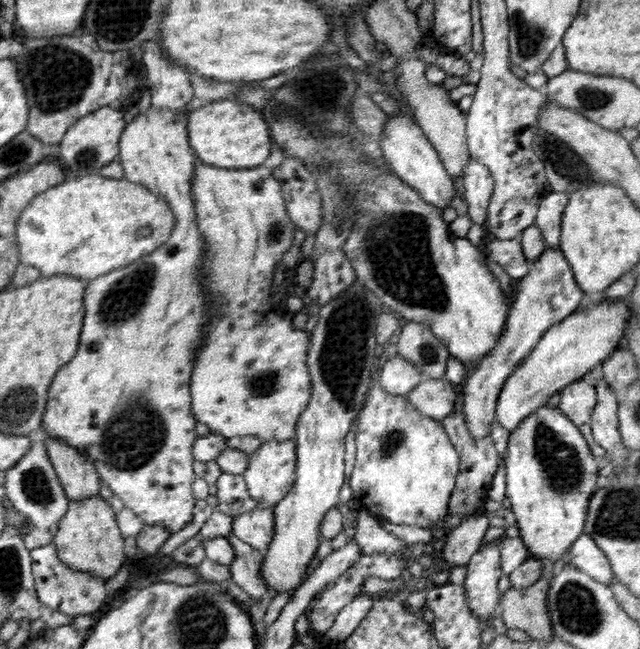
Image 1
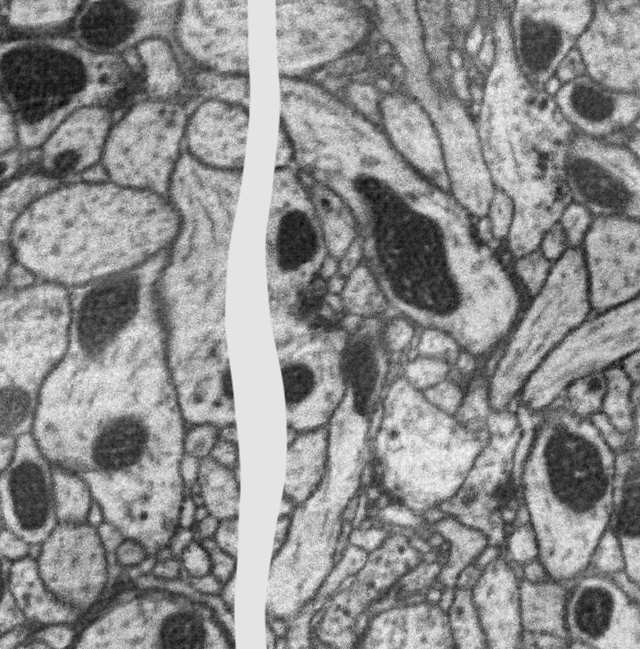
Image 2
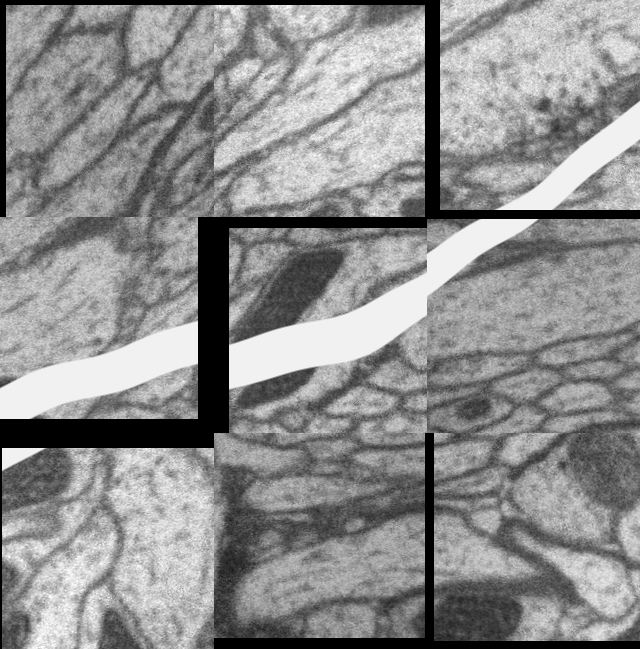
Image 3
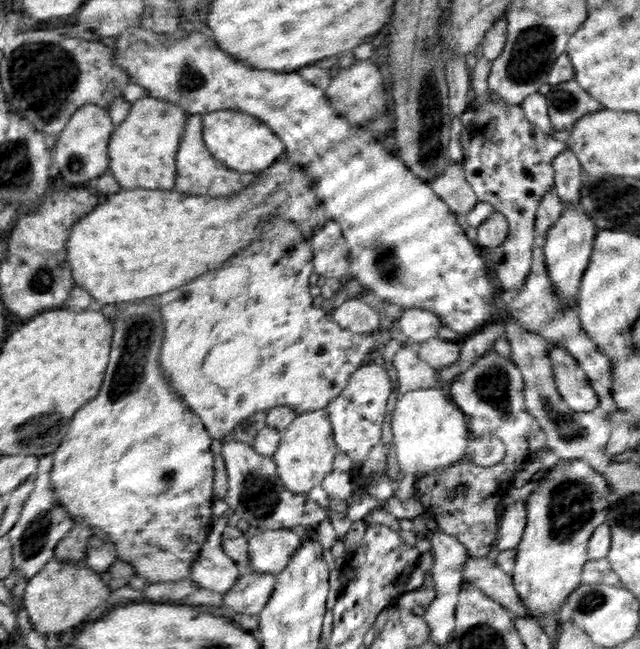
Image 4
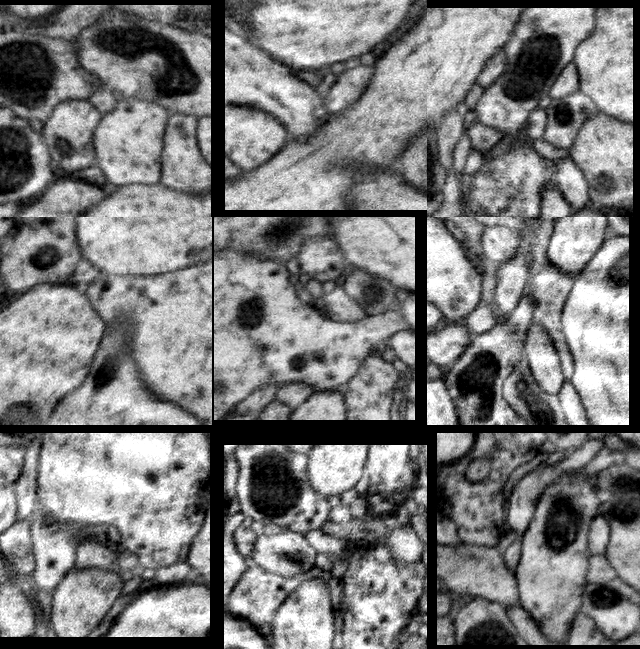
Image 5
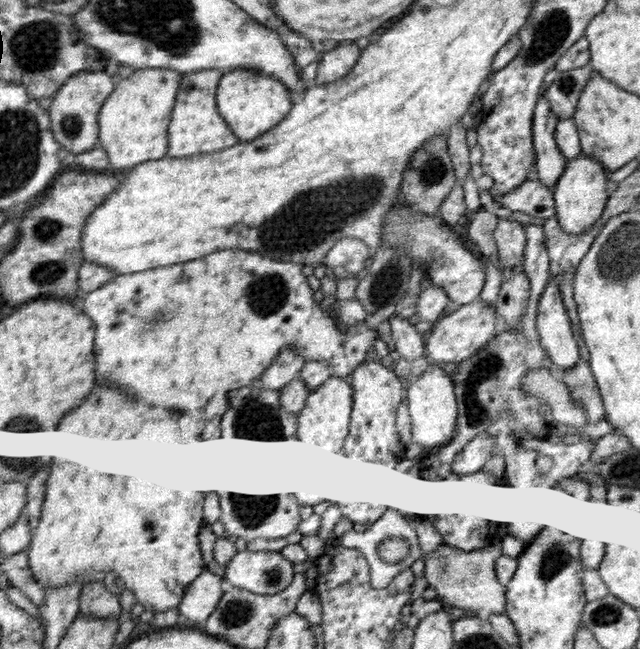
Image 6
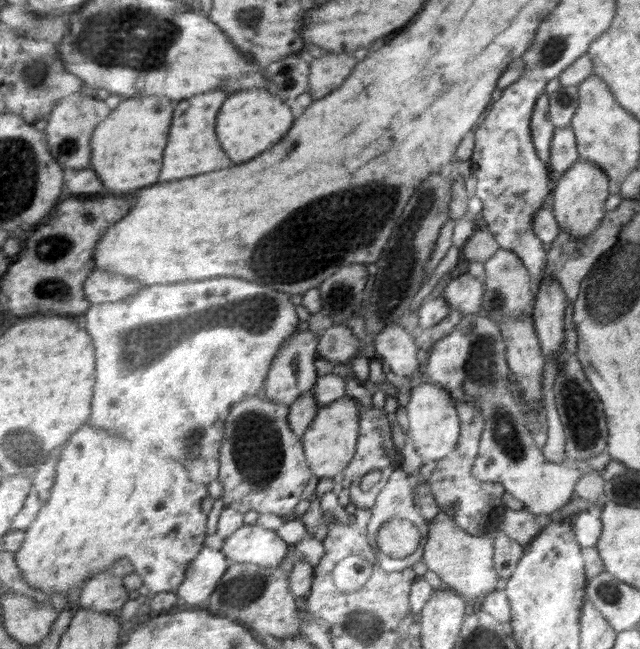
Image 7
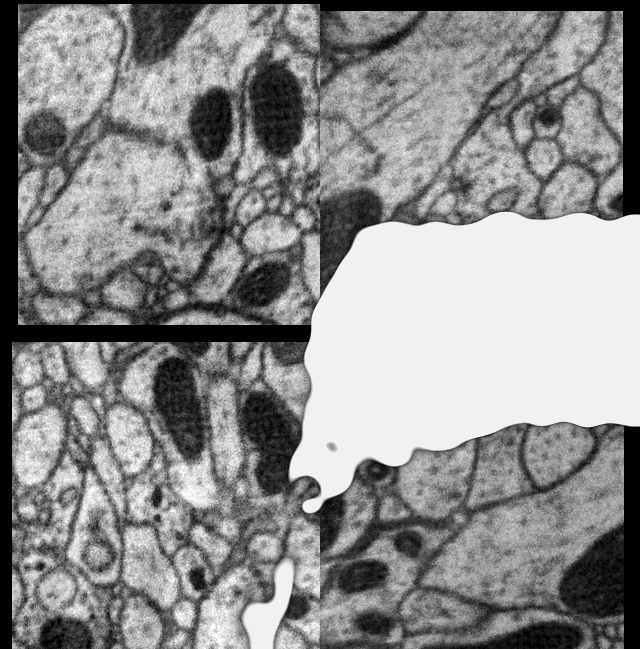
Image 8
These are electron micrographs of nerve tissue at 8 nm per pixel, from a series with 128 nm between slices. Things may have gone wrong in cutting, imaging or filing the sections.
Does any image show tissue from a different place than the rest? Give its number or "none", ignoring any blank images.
3

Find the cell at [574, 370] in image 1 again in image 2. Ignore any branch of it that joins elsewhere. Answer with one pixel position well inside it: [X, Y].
[598, 344]

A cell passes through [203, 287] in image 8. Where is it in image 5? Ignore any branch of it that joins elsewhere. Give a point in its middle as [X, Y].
[231, 565]

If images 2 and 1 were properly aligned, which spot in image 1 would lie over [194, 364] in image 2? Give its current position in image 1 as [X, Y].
[209, 370]

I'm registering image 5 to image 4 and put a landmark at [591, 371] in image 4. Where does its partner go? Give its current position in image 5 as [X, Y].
[566, 359]

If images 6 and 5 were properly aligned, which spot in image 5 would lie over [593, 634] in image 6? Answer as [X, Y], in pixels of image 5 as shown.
[597, 613]

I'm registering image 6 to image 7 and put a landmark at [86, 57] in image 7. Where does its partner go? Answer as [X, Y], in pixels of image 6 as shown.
[90, 28]

